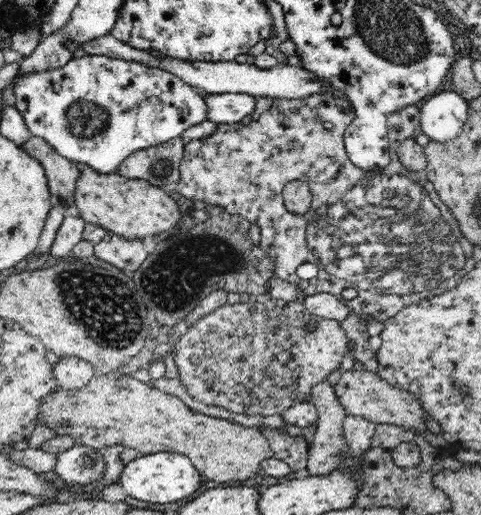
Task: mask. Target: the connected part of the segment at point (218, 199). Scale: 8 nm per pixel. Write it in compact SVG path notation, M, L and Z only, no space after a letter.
M333 93L308 95L300 99L273 98L272 105L259 115L258 119L248 124L242 122L217 124L212 134L188 141L184 145L179 167L178 193L193 201L205 201L210 206L220 206L229 214L239 215L247 219L250 224L256 224L260 228L260 248L271 258L276 257L276 266L278 266L274 273L276 277L292 282L298 288L302 287L303 291L309 284L309 280L304 281L296 274L300 265L317 264L320 275L326 271L320 264L320 260L312 253L312 249L308 248L308 228L312 223L311 217L288 212L283 202L283 189L290 181L300 180L306 183L310 181L308 173L310 173L310 163L314 163L314 155L334 157L336 163L342 165L340 173L348 175L350 185L355 186L365 179L364 171L352 164L346 156L344 142L342 142L344 131L354 116L354 108L348 99Z

